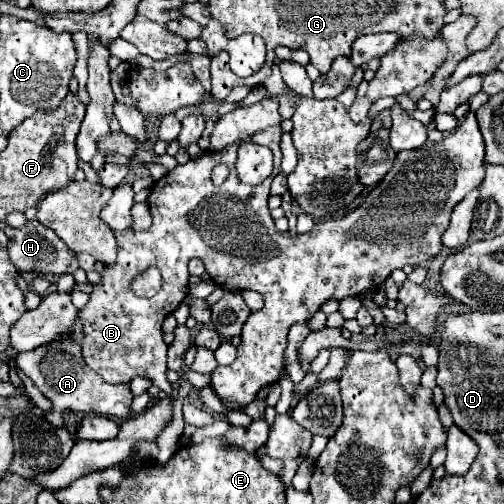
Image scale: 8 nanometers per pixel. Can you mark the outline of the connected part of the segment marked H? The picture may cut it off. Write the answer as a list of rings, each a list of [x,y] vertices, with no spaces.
[[[36,218],[26,220],[20,228],[4,228],[8,236],[8,254],[10,262],[16,266],[18,272],[38,272],[38,274],[72,274],[78,268],[76,254],[70,248],[64,248],[64,242],[56,236],[54,230],[48,230],[44,224],[40,224]]]

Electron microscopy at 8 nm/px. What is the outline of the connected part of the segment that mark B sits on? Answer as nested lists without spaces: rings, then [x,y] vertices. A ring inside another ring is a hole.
[[[470,110],[460,126],[440,142],[426,140],[420,150],[400,152],[394,160],[394,166],[384,176],[384,180],[372,188],[366,200],[340,220],[328,220],[314,224],[314,228],[306,234],[286,234],[286,232],[272,232],[274,220],[268,210],[268,196],[270,196],[270,182],[280,172],[282,152],[280,152],[280,136],[282,128],[270,126],[268,130],[256,132],[250,140],[254,144],[268,146],[274,150],[274,174],[266,178],[260,186],[246,186],[238,180],[234,160],[238,142],[228,146],[228,150],[220,152],[202,152],[198,158],[188,160],[186,164],[178,164],[166,176],[156,180],[150,188],[148,206],[152,212],[152,226],[142,232],[124,230],[116,232],[118,242],[118,256],[112,266],[104,266],[100,274],[100,284],[94,286],[88,304],[78,312],[78,320],[82,322],[82,356],[84,362],[98,372],[104,382],[108,384],[124,384],[136,376],[150,378],[156,386],[171,397],[172,384],[166,376],[168,345],[162,340],[162,322],[168,314],[172,314],[188,292],[188,262],[192,258],[202,258],[206,262],[206,272],[210,278],[224,290],[256,290],[264,296],[264,308],[252,314],[244,328],[242,328],[242,344],[238,346],[238,356],[230,366],[220,366],[212,372],[212,390],[222,398],[226,410],[240,410],[248,406],[256,394],[278,382],[284,374],[284,350],[286,350],[286,336],[292,324],[308,324],[310,318],[322,308],[324,302],[330,298],[344,300],[348,296],[362,296],[366,290],[378,290],[382,282],[392,274],[396,268],[404,268],[406,264],[420,266],[426,260],[434,258],[442,250],[442,234],[448,228],[452,208],[462,202],[462,198],[480,186],[484,180],[484,140],[478,130],[478,122],[474,112]],[[216,164],[224,164],[230,174],[222,186],[214,186],[212,182],[212,168]],[[156,266],[162,272],[162,290],[152,298],[136,298],[130,290],[130,282],[142,270]]]

